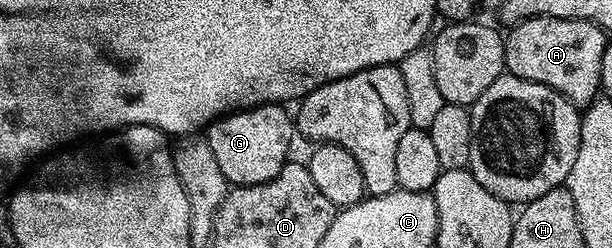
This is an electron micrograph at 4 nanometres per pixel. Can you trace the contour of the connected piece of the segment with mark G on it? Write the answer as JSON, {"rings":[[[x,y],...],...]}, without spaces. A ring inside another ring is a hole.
{"rings":[[[263,103],[261,107],[249,107],[222,115],[208,124],[206,138],[210,150],[222,168],[222,177],[226,177],[232,187],[262,185],[278,177],[284,164],[289,162],[294,119],[284,107],[287,106],[280,103]]]}

